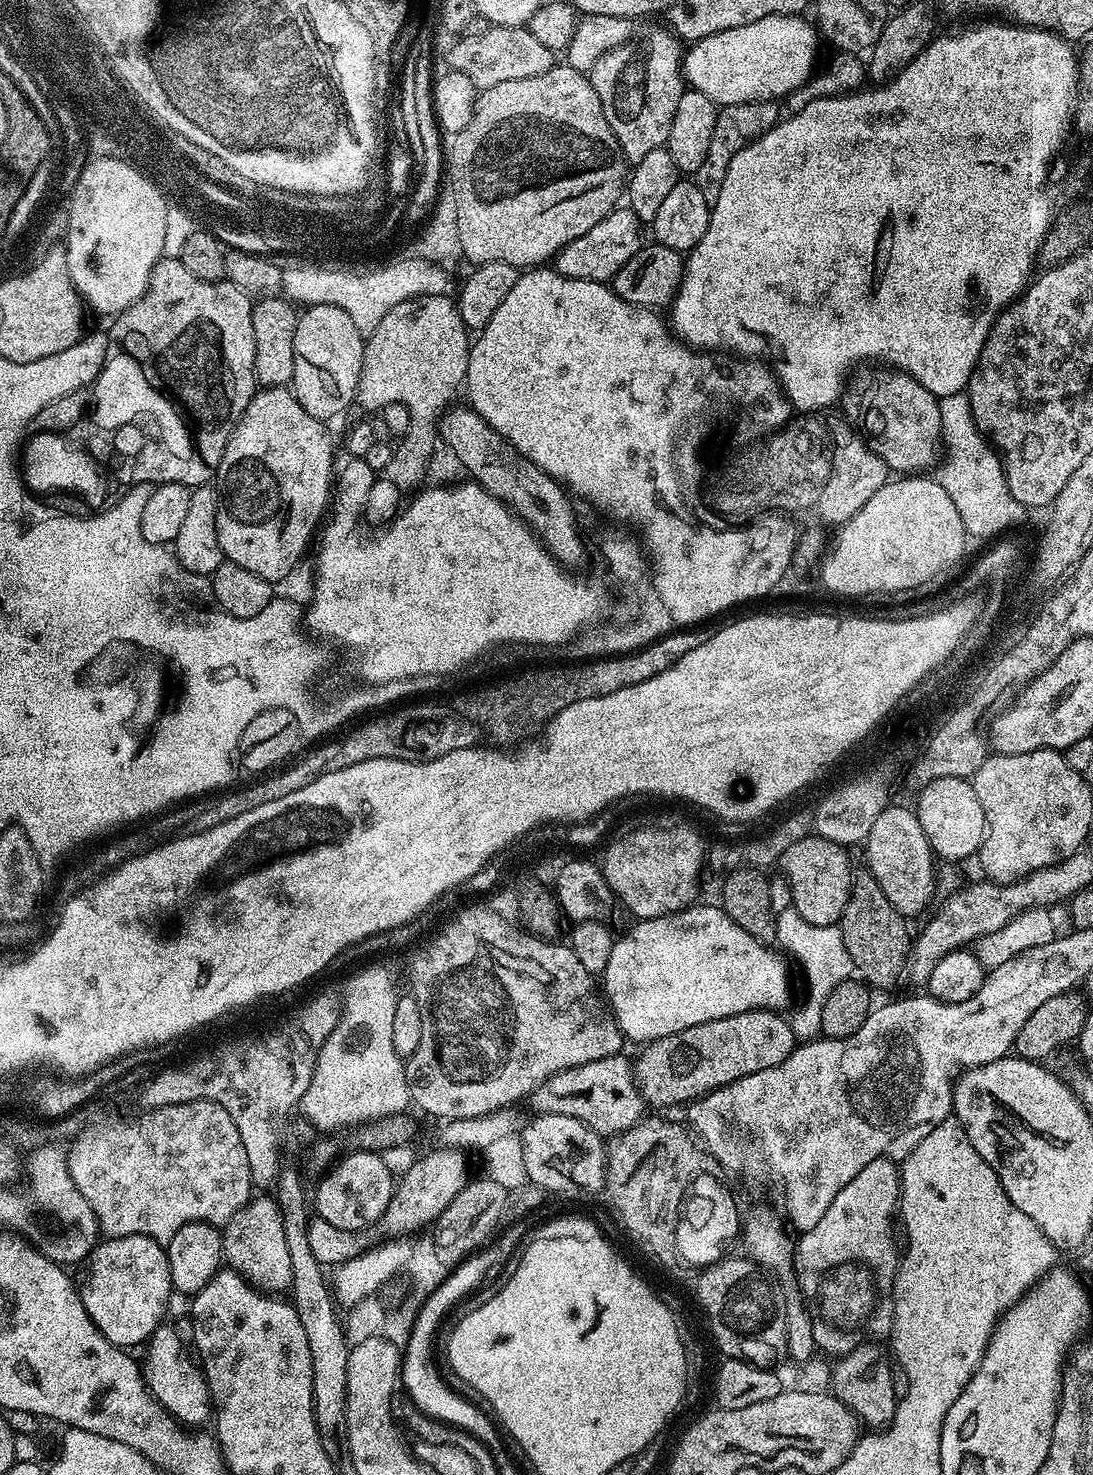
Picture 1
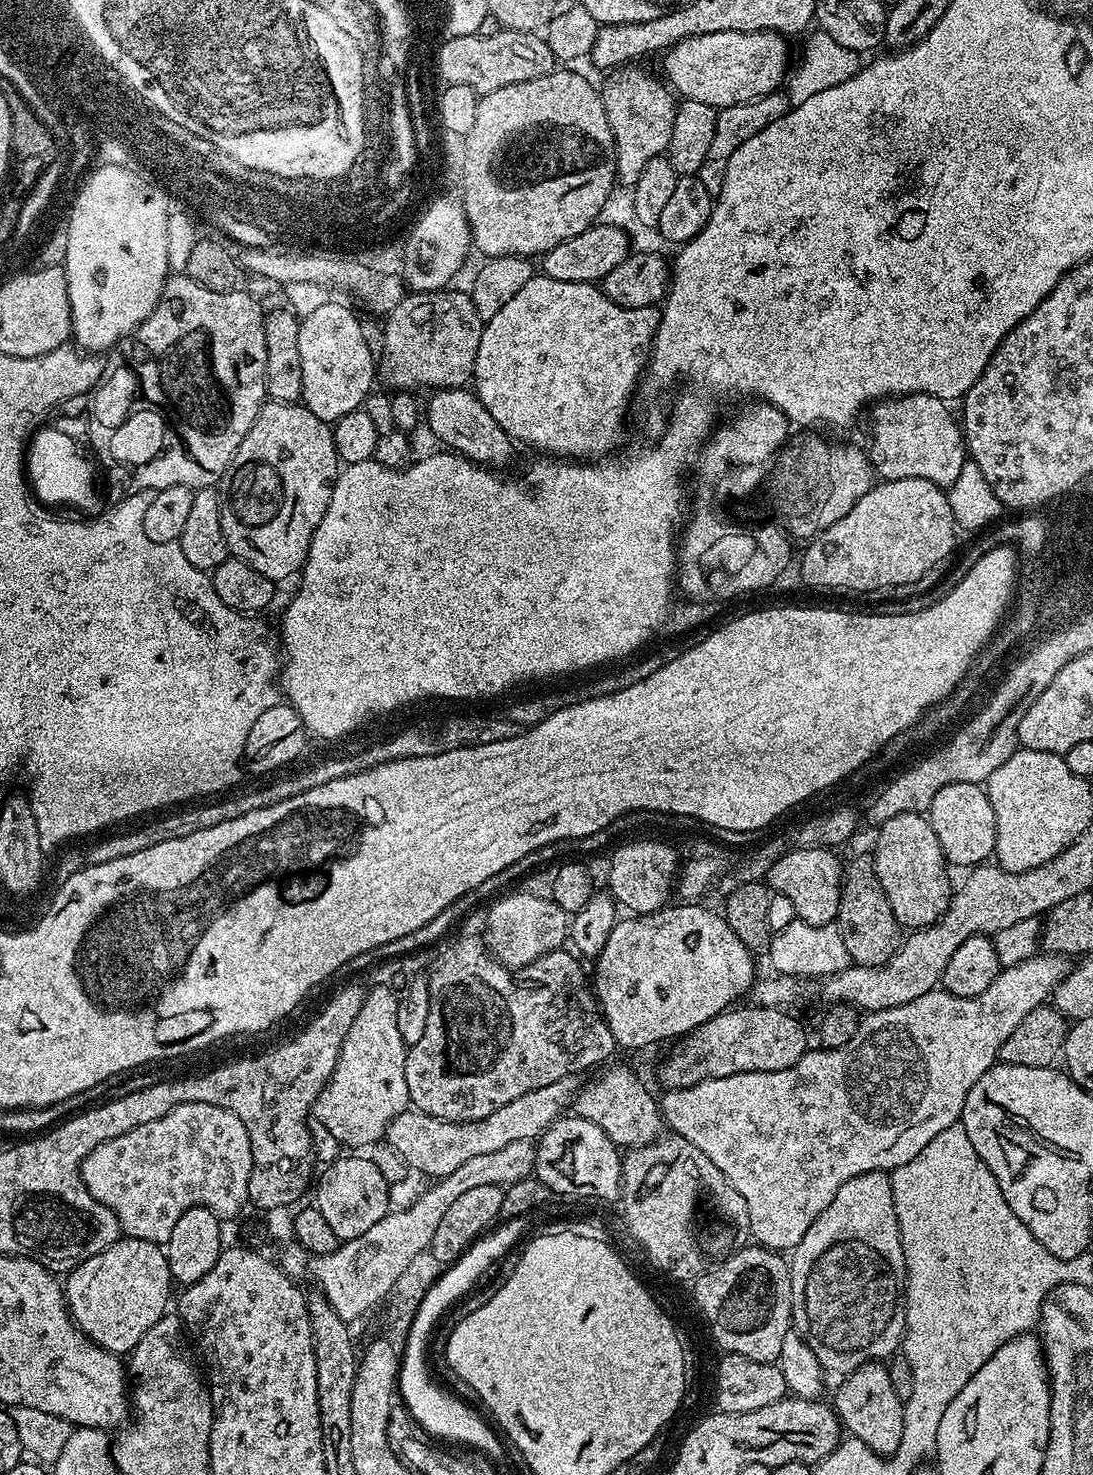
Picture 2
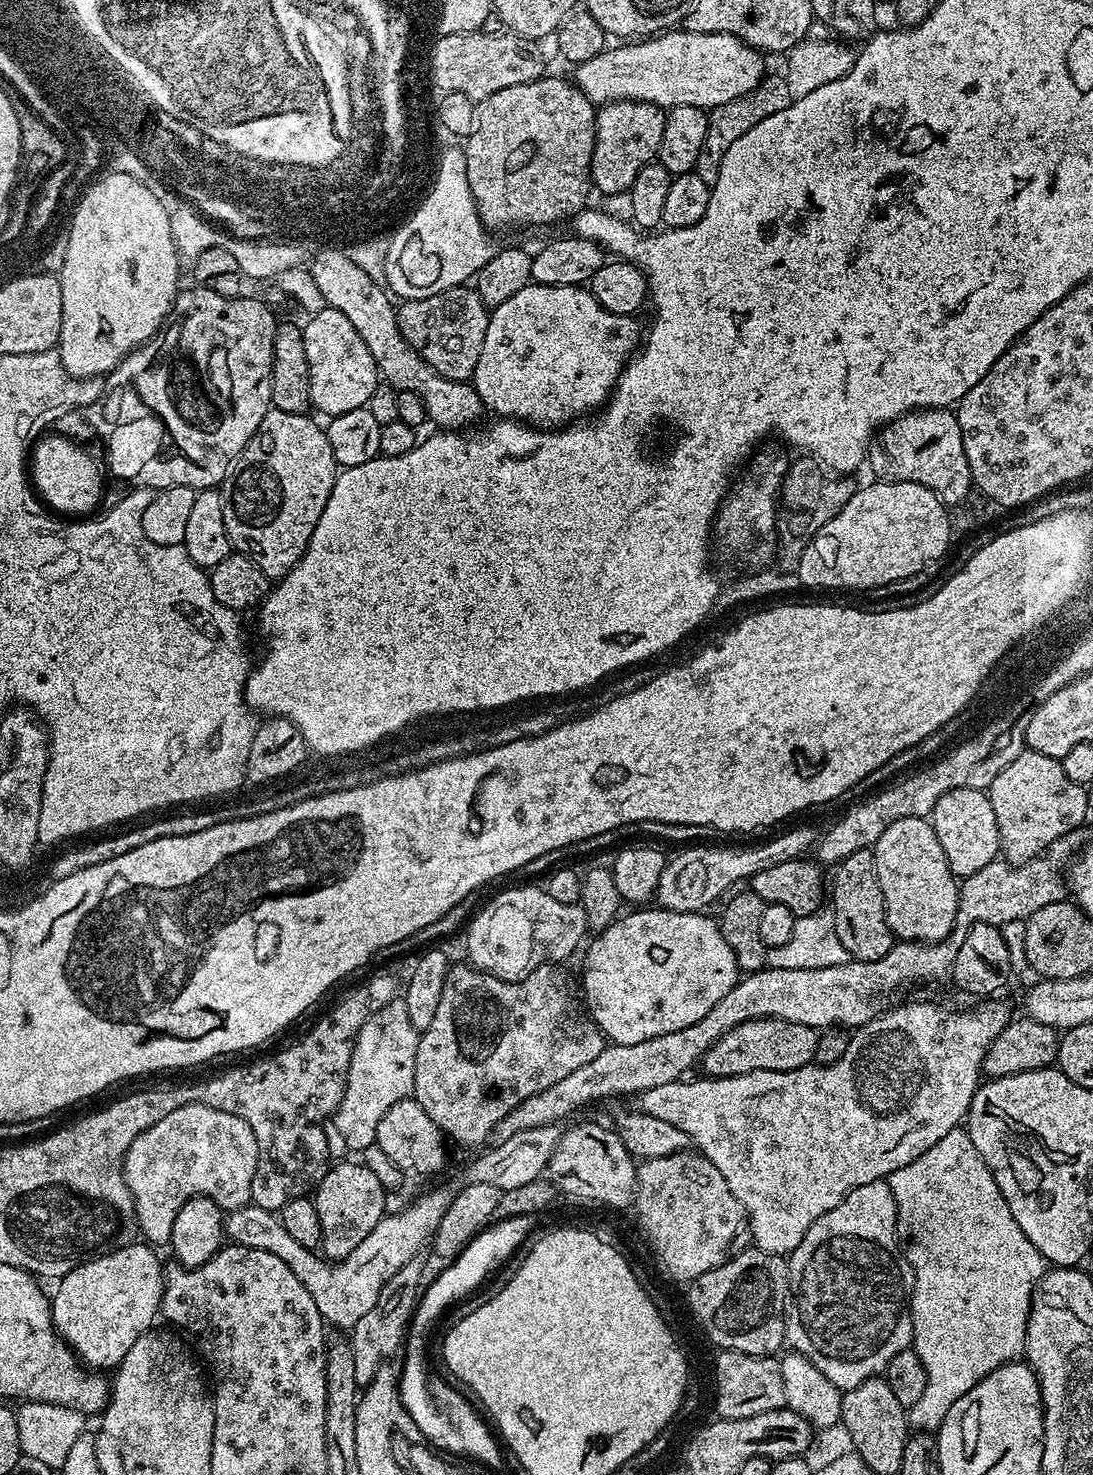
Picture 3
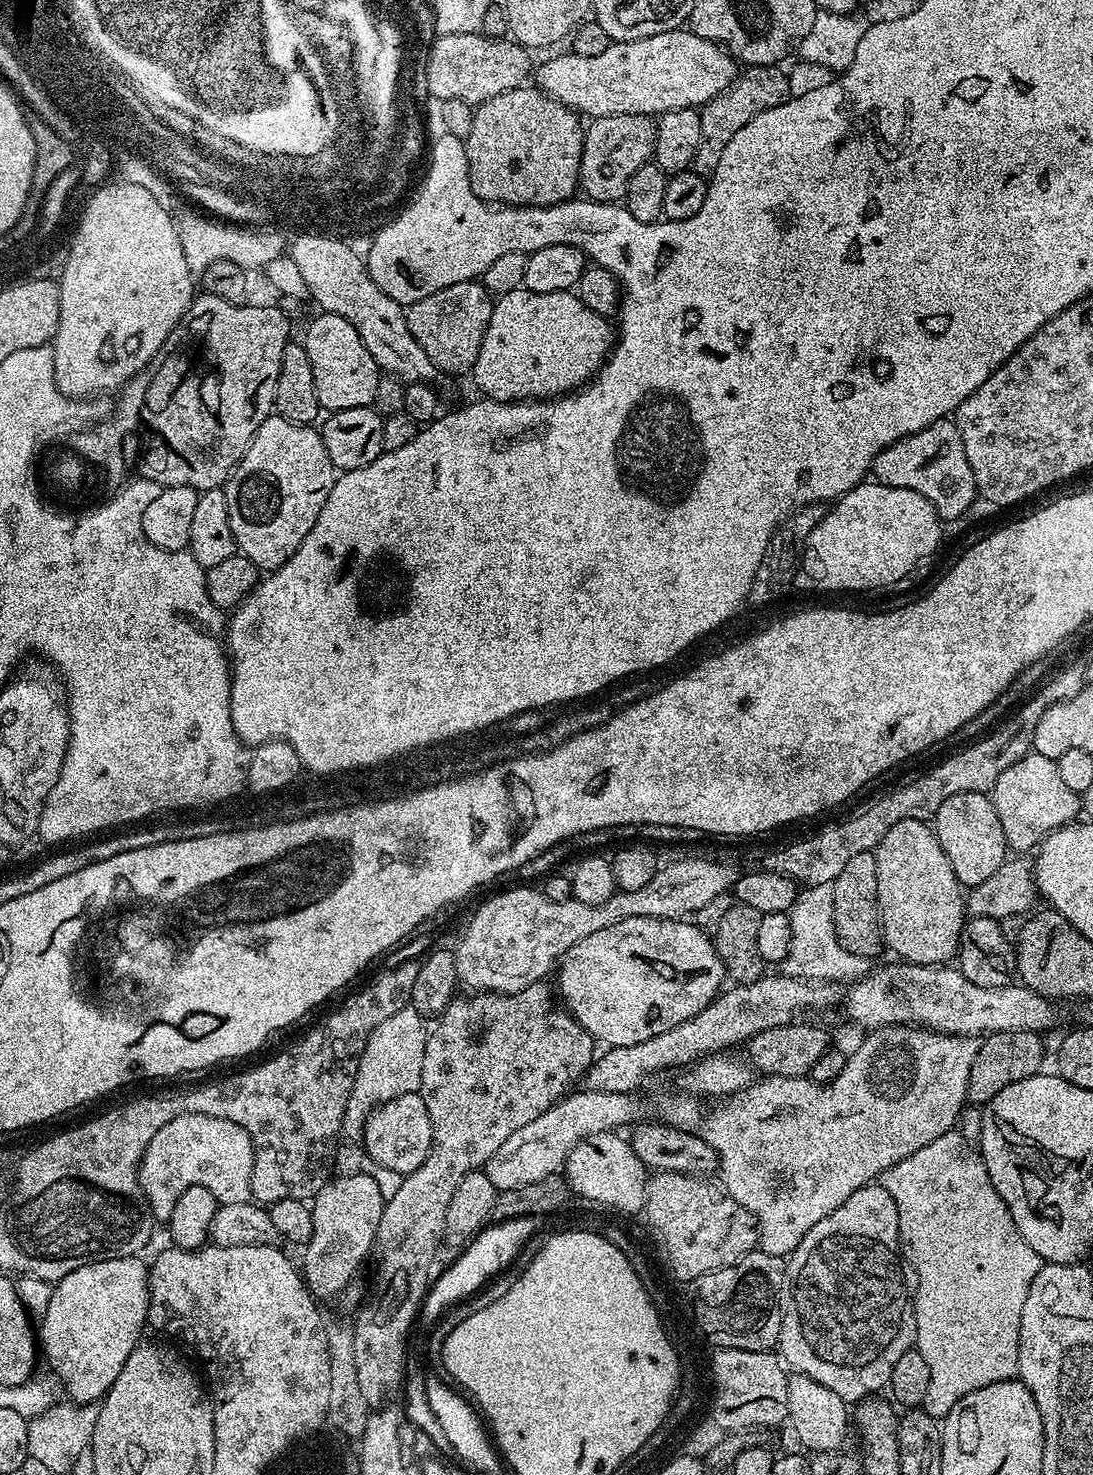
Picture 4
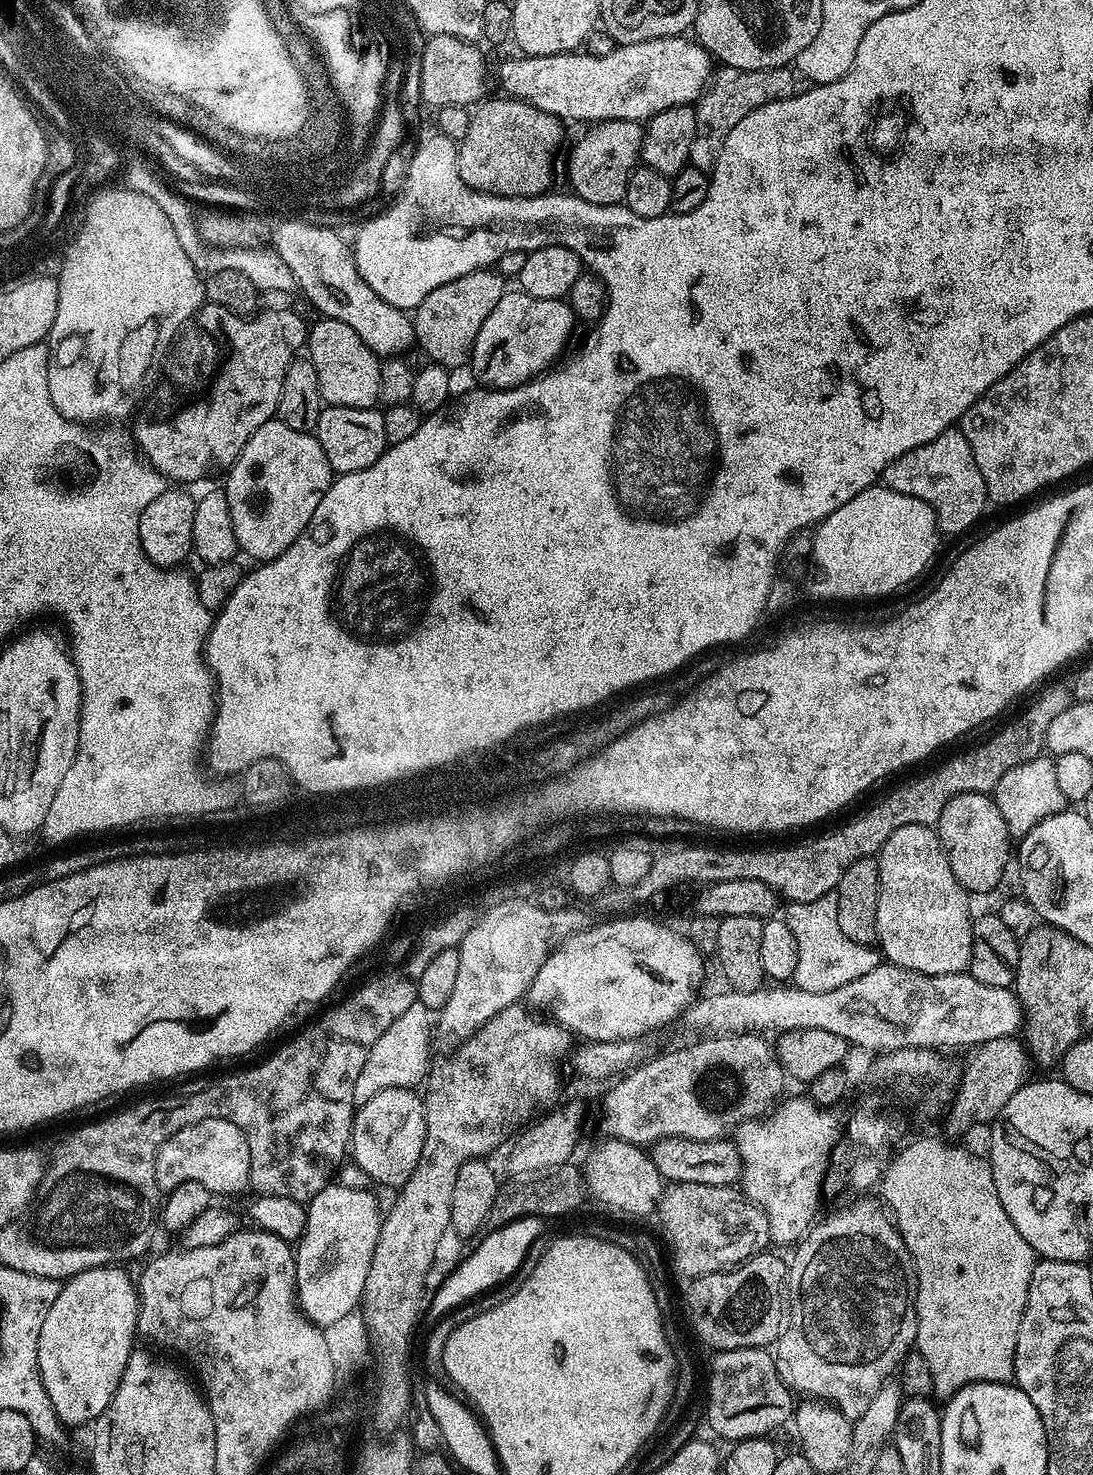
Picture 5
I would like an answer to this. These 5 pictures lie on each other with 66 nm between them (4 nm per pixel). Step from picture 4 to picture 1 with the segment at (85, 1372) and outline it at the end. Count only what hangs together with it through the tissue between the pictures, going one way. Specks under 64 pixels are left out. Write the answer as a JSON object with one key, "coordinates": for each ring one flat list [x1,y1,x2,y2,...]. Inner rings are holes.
{"coordinates":[[148,1236,104,1238,88,1255,86,1267,88,1269,84,1272,84,1281,81,1279,78,1287,82,1306,86,1306,86,1314,90,1314,94,1326,98,1326,100,1333,117,1348,132,1350,135,1349,135,1344,143,1345,152,1331,160,1327,165,1319,164,1311,168,1308,168,1299,174,1296,165,1245,154,1242]]}

